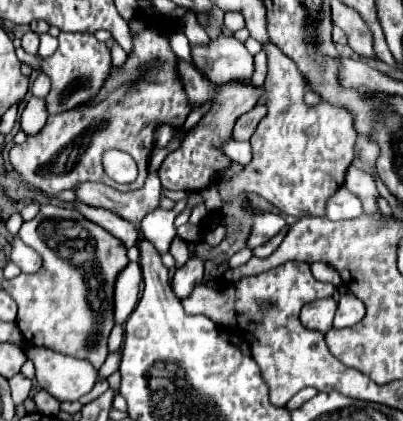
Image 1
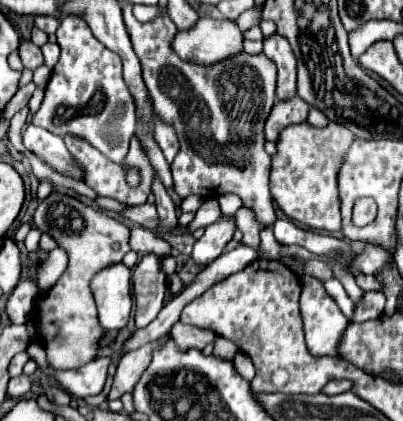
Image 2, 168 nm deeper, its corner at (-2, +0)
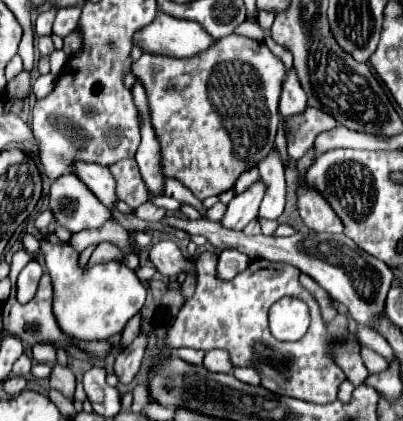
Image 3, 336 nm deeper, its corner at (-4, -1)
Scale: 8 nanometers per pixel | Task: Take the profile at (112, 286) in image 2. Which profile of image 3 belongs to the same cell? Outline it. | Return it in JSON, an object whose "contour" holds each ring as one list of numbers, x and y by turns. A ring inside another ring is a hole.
{"contour":[[43,241,41,251,45,255,47,273,51,273,53,279,53,313,65,333,85,341,115,339,123,333,127,321,143,307,147,291,135,271,127,265,109,261,81,271,79,251,71,245,53,245]]}

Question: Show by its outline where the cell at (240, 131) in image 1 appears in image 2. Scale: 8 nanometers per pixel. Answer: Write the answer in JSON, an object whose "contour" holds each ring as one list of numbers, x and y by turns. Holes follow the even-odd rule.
{"contour":[[299,96,287,98,283,102,275,102,275,106,271,108,271,114,265,122,265,134,279,134,283,130,283,126,287,128,291,124,305,122,307,112,309,112,309,106]]}

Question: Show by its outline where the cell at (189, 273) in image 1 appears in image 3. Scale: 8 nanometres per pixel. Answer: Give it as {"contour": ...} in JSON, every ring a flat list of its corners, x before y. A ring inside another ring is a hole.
{"contour":[[257,179,247,191,235,195,235,199,229,203,229,209,227,209,225,217,221,219,221,223,227,229,241,231,249,221,257,219,259,205,261,205,261,199,265,197,265,191,267,191,267,185,263,183,263,179]]}

